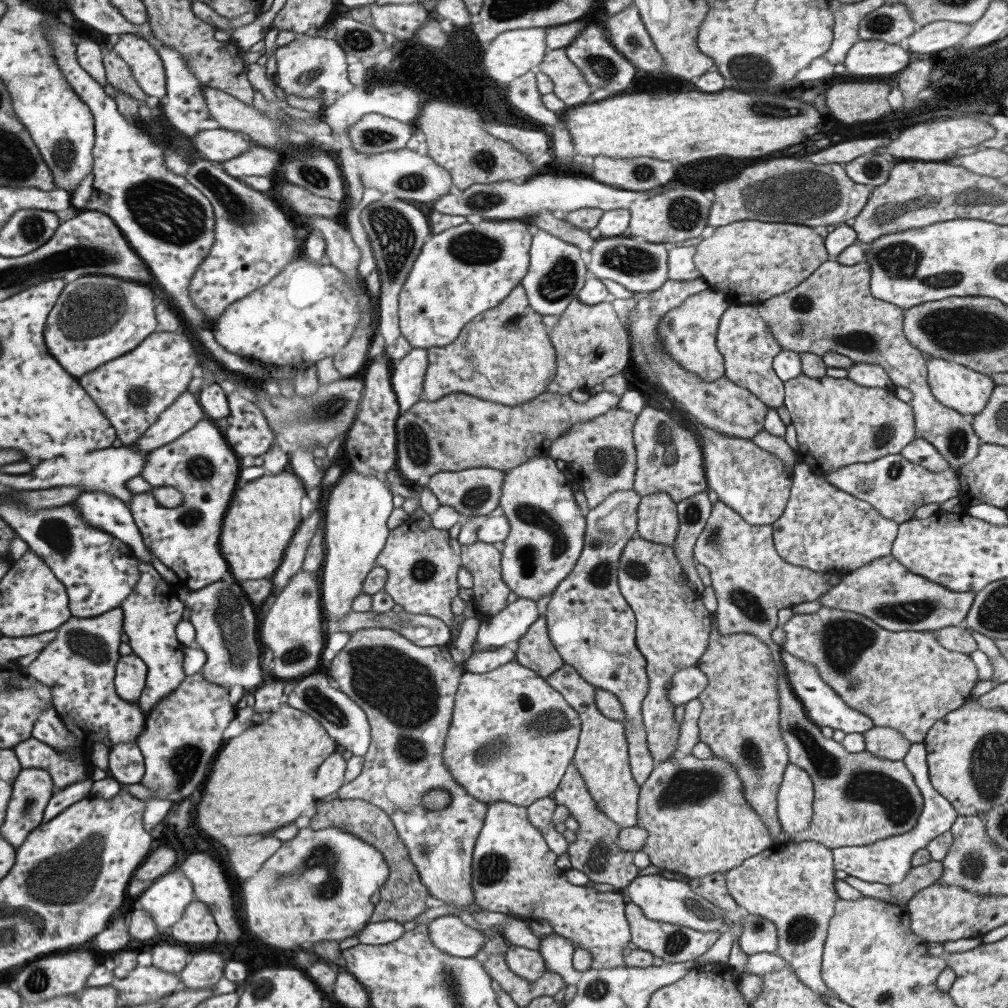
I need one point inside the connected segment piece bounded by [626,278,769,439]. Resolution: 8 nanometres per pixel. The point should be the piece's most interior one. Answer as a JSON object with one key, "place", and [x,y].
{"place":[719,405]}

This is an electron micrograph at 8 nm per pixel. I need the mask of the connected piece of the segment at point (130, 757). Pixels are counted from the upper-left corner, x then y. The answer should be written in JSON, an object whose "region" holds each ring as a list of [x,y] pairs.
{"region":[[[137,743],[124,744],[109,750],[110,776],[120,784],[135,785],[145,775],[145,759]]]}

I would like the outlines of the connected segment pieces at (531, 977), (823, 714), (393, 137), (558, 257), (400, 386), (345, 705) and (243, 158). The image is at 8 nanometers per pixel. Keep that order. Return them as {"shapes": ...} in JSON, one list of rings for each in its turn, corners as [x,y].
{"shapes":[[[[510,944],[503,955],[508,969],[529,982],[533,982],[546,971],[544,960],[536,950]]],[[[780,649],[780,659],[791,690],[812,724],[833,731],[841,730],[844,734],[863,734],[872,728],[872,722],[867,716],[859,714],[857,710],[853,710],[849,706],[845,706],[841,697],[835,694],[833,689],[819,676],[815,665],[802,661],[792,654],[786,653],[786,650],[783,649]]],[[[374,112],[363,114],[347,131],[351,146],[367,155],[402,149],[411,135],[411,123]]],[[[536,228],[530,230],[528,270],[520,280],[527,304],[537,314],[561,314],[567,305],[578,296],[586,277],[586,268],[579,257],[577,246],[562,242],[551,234]]],[[[412,348],[409,354],[399,360],[399,364],[391,366],[390,383],[395,393],[399,415],[404,413],[410,406],[413,406],[422,394],[422,382],[427,369],[427,353],[426,349]]],[[[319,672],[303,676],[295,683],[295,687],[287,696],[286,704],[316,719],[336,746],[349,750],[353,756],[363,757],[370,742],[369,724],[363,710],[336,688],[331,679]]],[[[251,144],[246,152],[220,164],[233,178],[242,176],[272,177],[273,169],[281,162],[281,155],[273,149]]]]}

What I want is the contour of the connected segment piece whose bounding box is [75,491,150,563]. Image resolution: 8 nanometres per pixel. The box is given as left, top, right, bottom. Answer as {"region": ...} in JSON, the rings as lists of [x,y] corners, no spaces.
{"region":[[[87,491],[79,496],[75,505],[86,523],[121,538],[133,547],[140,560],[149,563],[150,552],[145,546],[131,508],[119,499],[105,491]]]}

